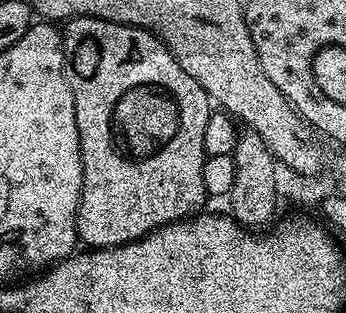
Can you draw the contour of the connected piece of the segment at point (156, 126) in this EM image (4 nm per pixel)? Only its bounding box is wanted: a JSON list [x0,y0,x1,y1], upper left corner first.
[62,17,212,249]

